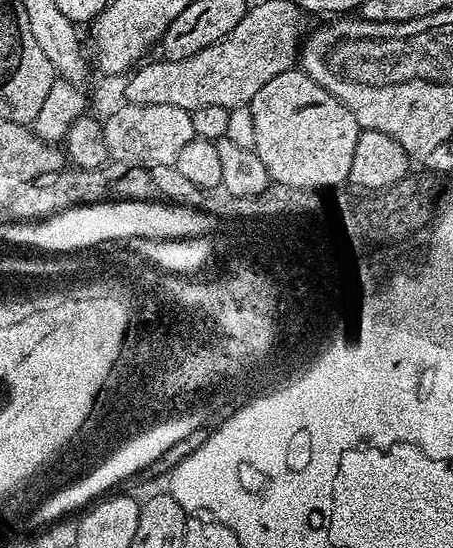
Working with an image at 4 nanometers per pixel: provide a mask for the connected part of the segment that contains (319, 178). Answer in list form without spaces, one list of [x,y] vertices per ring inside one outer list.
[[[295,67],[276,75],[276,79],[264,83],[256,95],[252,95],[249,103],[252,111],[252,123],[256,123],[256,143],[254,152],[260,155],[264,167],[268,171],[271,182],[275,186],[285,187],[290,191],[315,191],[314,189],[334,189],[337,185],[350,181],[353,157],[360,126],[356,115],[336,95],[332,95],[316,79]]]

